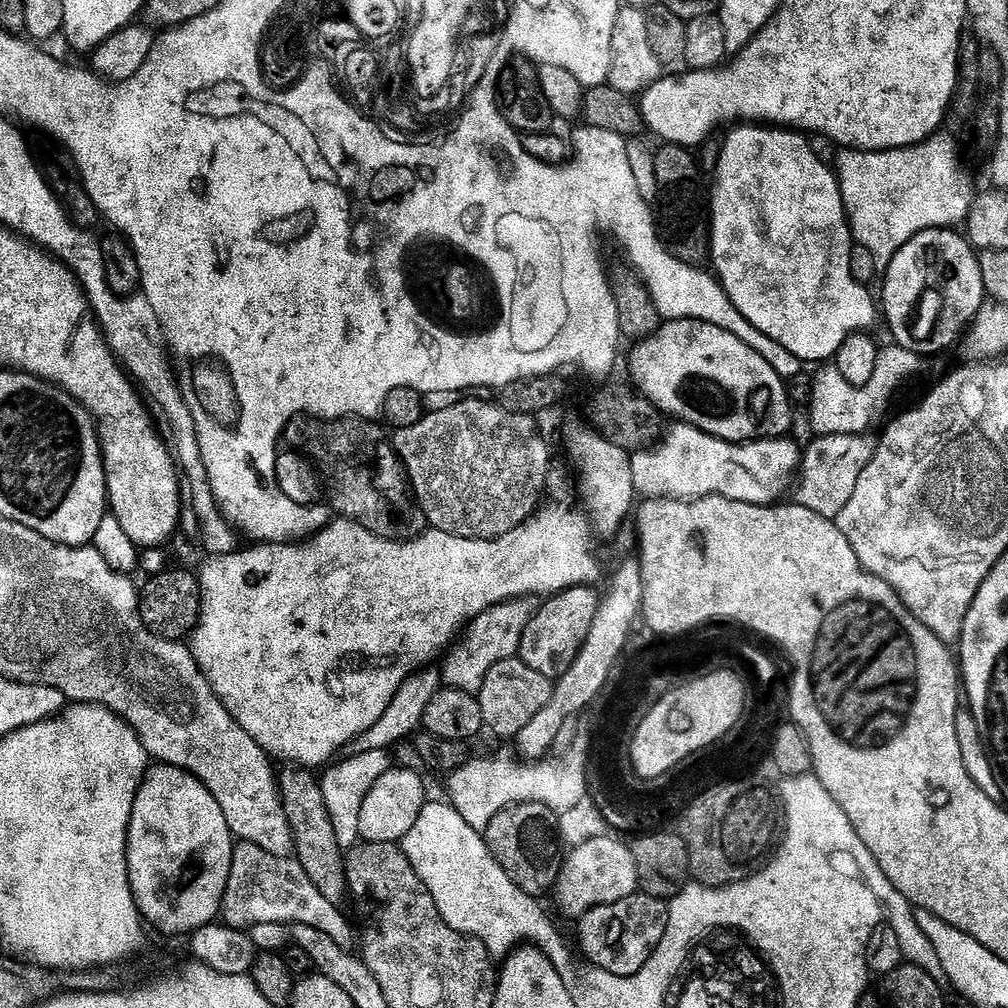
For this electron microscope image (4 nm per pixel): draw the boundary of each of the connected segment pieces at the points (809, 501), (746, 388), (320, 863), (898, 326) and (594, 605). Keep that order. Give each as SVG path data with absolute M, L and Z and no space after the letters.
M861 434L858 436L822 436L813 439L813 444L803 449L802 452L802 463L798 471L798 486L800 482L800 489L797 490L796 496L794 496L795 503L806 506L806 510L814 510L814 514L822 514L822 518L827 520L835 520L836 517L842 514L842 510L846 510L846 502L850 502L850 497L854 495L854 486L858 486L858 478L862 478L862 470L866 470L866 466L870 462L870 458L874 458L876 453L877 441L875 439L871 440L871 435Z
M669 320L661 323L660 329L653 336L647 336L645 340L639 341L635 345L635 348L636 369L632 372L633 381L631 380L631 383L638 389L639 395L649 400L665 417L673 416L673 421L688 424L691 428L696 428L700 432L716 436L719 440L728 440L732 444L746 444L754 440L770 440L777 437L787 437L791 433L794 405L788 398L788 389L785 381L773 370L770 362L766 362L766 358L762 358L762 354L750 350L750 346L746 346L746 342L734 338L734 334L730 334L718 326L707 324L701 320Z
M284 770L280 772L280 801L286 814L286 822L290 822L294 859L306 870L310 882L314 882L322 895L329 902L343 905L349 899L348 879L344 869L345 849L338 846L338 838L334 838L334 822L330 822L330 810L326 810L326 798L320 789L320 780L308 770Z
M950 228L919 232L894 254L883 273L883 323L884 320L888 323L894 343L919 358L936 356L946 351L956 339L959 341L986 302L977 249L958 233Z
M581 586L567 588L565 592L547 597L532 613L530 626L524 628L518 659L530 666L530 670L538 670L538 674L553 682L564 676L566 670L570 670L574 658L578 658L586 642L586 634L590 634L594 614L601 602L598 592L596 596L596 590L592 586Z

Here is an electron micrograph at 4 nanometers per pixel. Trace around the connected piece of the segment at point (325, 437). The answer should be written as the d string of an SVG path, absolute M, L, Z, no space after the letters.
M296 416L284 428L282 440L289 449L299 450L314 465L322 481L326 500L328 496L327 503L337 517L352 520L383 540L417 540L426 531L424 511L410 495L400 458L393 445L384 441L383 431L385 429L379 423L359 418L319 420L317 416Z

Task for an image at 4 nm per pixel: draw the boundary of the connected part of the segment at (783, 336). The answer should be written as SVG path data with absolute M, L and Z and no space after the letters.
M736 126L731 129L732 132L724 140L724 145L720 148L720 157L716 160L716 185L712 188L712 200L710 196L710 264L714 269L714 275L719 280L724 292L730 298L730 302L734 302L734 306L738 306L738 310L742 314L742 318L746 318L746 322L750 322L759 332L766 334L766 338L774 338L774 342L778 342L778 346L786 346L786 350L790 350L790 354L794 354L802 362L808 360L824 360L820 362L828 362L835 357L836 351L842 346L842 342L846 342L848 336L852 336L855 332L868 332L875 326L876 320L878 324L878 304L872 301L872 296L867 291L865 285L857 283L852 277L852 272L848 269L848 253L850 251L850 229L848 227L848 216L844 213L844 199L840 193L840 182L837 173L831 167L828 168L808 149L808 144L803 135L796 130L785 130L780 126Z

